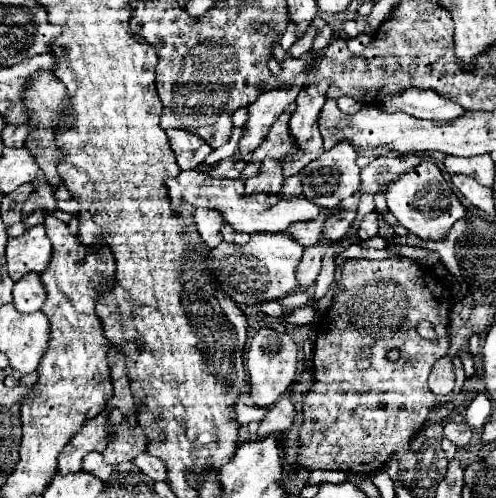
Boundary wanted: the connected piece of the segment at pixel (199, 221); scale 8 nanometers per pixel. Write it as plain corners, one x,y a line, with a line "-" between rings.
197,208
195,210
195,226
197,226
197,232
199,232
199,236
207,248
215,248
223,240
221,238
223,218
217,210

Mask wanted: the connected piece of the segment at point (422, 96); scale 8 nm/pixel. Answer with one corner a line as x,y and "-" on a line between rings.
407,88
397,96
387,96
385,102
381,104
385,112
405,112
421,120
435,120
435,122
445,122
445,120
455,120
461,116
465,110
455,104
449,98
439,96
433,90
419,90
419,88

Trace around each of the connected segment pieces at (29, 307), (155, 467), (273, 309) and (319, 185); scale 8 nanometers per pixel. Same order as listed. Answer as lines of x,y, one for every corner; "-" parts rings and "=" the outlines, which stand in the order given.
25,274
15,282
13,288
13,306
21,312
37,312
41,310
46,300
44,286
39,280
39,274
=
143,452
143,454
139,454
139,456
135,458
135,464
137,464
139,470
143,470
149,478
167,482
167,466
165,466
163,460
159,460
159,458
=
263,302
263,304
259,306
259,312
281,320
281,318
283,318
283,312
285,312
285,306
281,306
279,302
=
341,142
333,146
331,150
323,152
319,160
309,162
301,172
301,184
303,184
303,196
309,196
309,200
321,204
323,208
335,208
343,198
353,196
361,190
361,178
359,178
359,166
355,164
357,152
349,142

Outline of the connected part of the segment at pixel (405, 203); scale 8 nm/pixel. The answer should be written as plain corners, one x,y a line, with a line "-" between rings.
421,160
421,164
417,164
413,170
405,172
405,176
399,176
393,184
389,184
385,200
393,216
419,238
439,240
457,220
461,220
467,214
467,210
461,206
459,198
443,178
441,170
431,160

